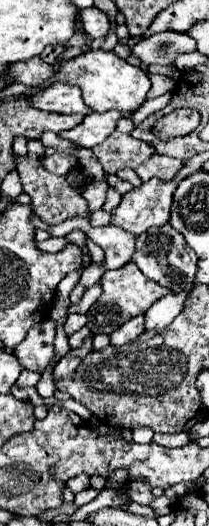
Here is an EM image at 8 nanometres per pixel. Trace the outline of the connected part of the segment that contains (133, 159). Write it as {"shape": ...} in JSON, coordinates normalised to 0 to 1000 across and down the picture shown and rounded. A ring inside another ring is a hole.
{"shape":[[[541,251],[502,270],[445,278],[445,293],[512,331],[550,331],[579,319],[646,323],[675,316],[675,308],[742,293],[742,278],[636,262],[627,255]]]}

